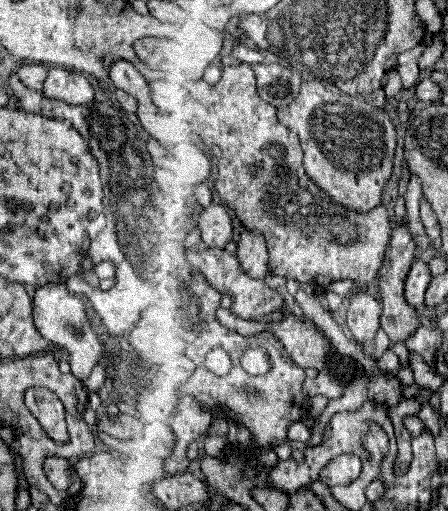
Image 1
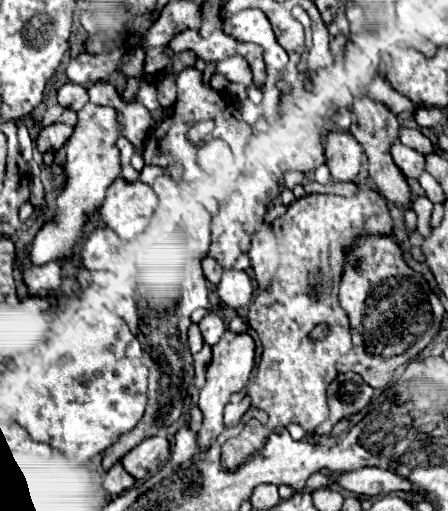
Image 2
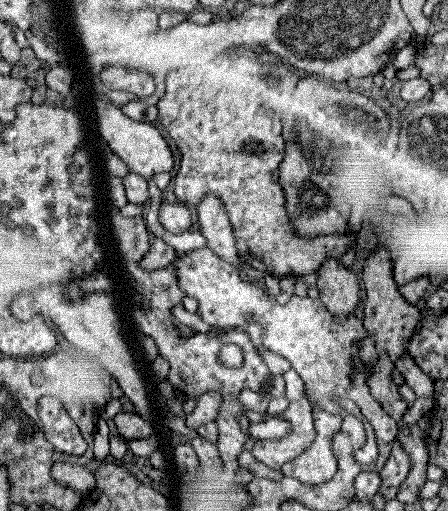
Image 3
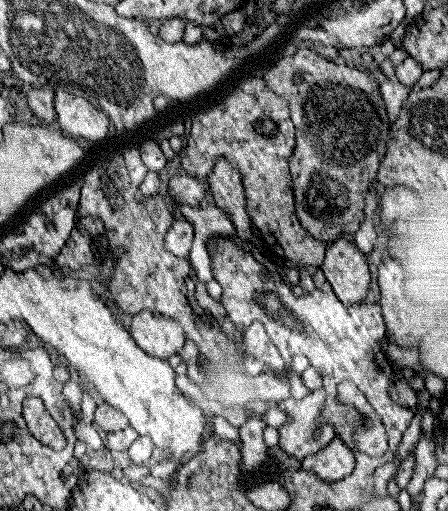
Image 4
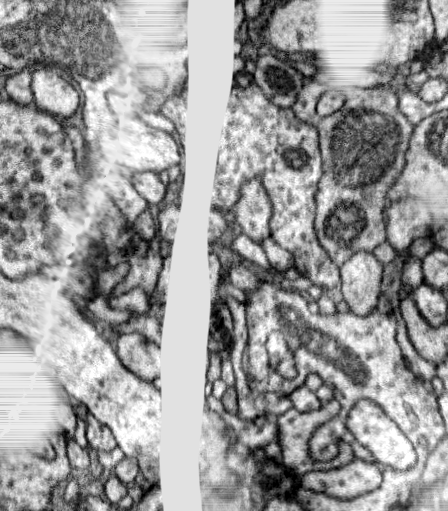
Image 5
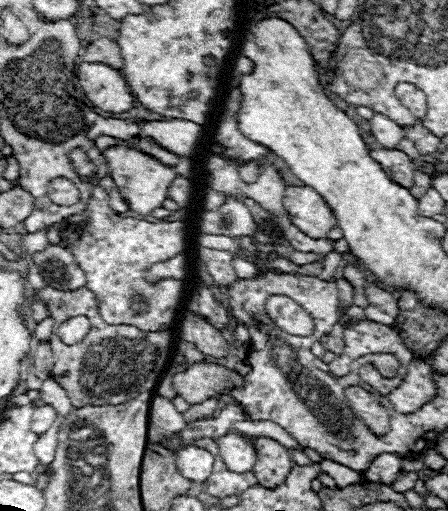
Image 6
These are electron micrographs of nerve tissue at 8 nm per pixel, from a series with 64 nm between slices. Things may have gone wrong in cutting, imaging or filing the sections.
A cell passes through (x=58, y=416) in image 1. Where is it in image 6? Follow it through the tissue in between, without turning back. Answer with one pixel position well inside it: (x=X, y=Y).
(x=412, y=96)

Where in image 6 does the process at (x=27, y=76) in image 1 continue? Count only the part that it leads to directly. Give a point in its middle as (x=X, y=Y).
(x=106, y=51)

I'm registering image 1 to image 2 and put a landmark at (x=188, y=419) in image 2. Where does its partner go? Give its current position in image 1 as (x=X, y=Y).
(x=122, y=107)

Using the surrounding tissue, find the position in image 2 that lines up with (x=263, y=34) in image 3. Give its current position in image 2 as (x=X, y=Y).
(x=356, y=443)

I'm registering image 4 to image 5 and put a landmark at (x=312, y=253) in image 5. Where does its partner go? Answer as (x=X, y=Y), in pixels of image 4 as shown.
(x=290, y=234)

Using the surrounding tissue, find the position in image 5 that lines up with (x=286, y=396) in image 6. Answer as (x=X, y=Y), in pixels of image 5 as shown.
(x=369, y=356)

